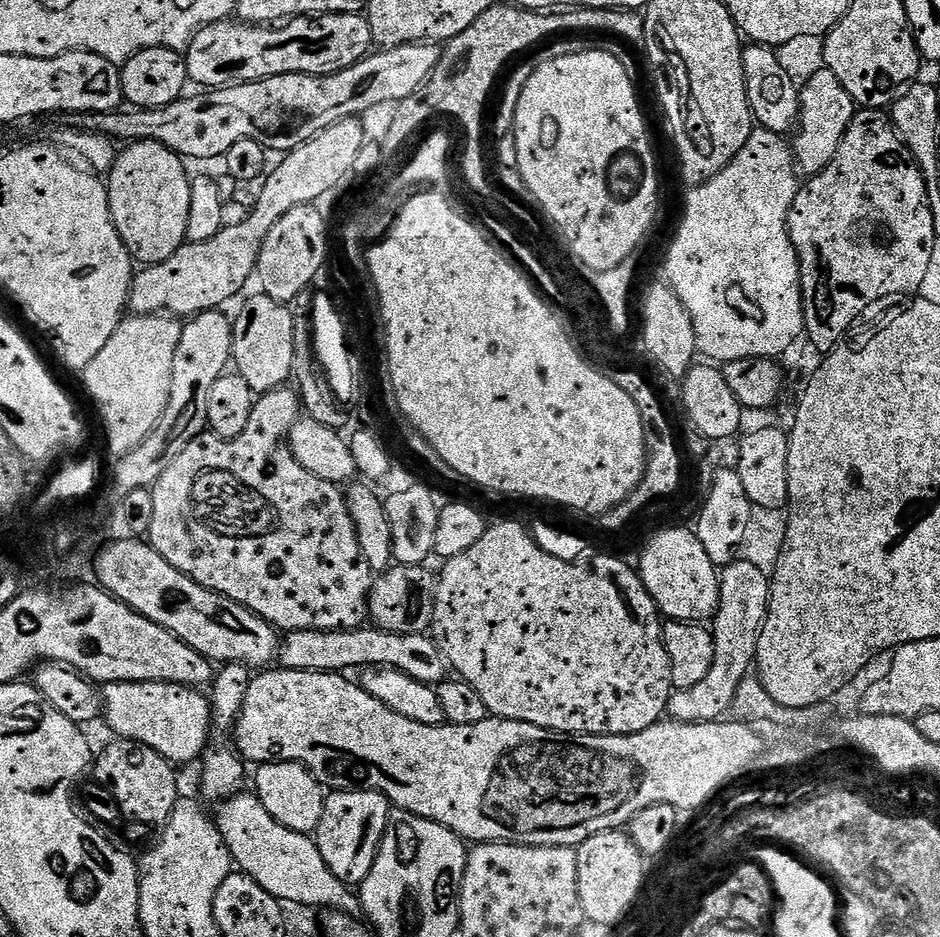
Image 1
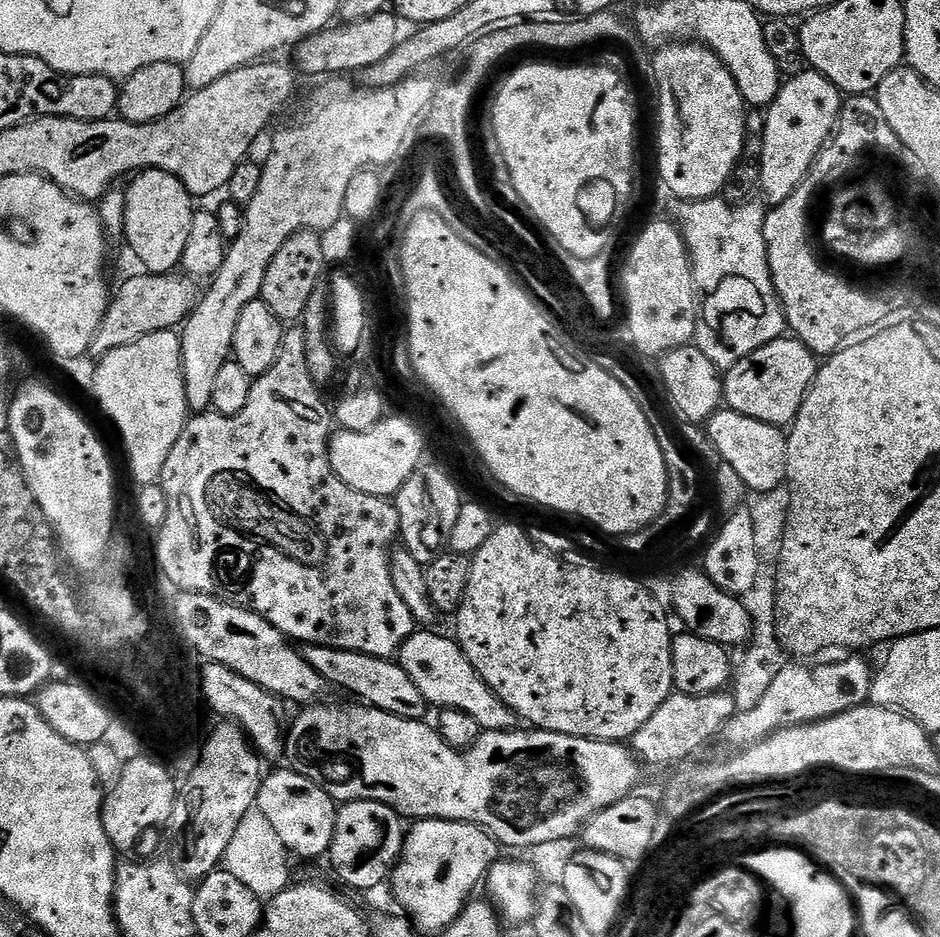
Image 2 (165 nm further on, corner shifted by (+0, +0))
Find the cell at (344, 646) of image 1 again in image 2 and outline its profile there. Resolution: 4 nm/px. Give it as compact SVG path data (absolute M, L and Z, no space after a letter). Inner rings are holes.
M417 630L406 638L406 642L399 650L398 662L410 674L410 682L422 690L422 698L428 700L429 705L437 709L453 708L470 714L478 722L478 726L485 732L510 732L517 727L516 713L482 682L478 670L470 666L470 658L466 658L460 645L451 635L439 636L436 630Z

